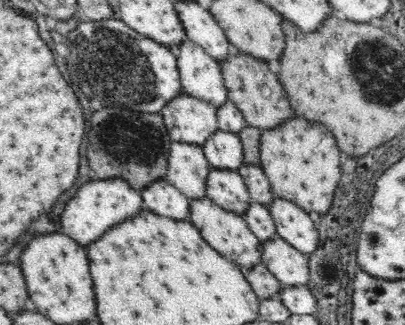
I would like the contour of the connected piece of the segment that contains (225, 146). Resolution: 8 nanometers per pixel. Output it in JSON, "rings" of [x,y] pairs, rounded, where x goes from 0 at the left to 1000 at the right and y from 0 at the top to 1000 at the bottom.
{"rings":[[[533,400],[523,418],[496,443],[504,480],[528,520],[563,520],[583,526],[600,505],[598,440],[585,409]]]}

